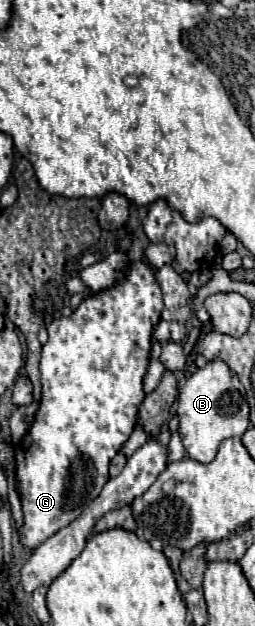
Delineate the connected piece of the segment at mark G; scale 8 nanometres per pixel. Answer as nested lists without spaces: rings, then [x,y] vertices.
[[[134,262],[130,264],[126,278],[120,280],[114,288],[102,290],[98,294],[94,294],[92,298],[82,300],[82,304],[74,310],[72,316],[64,316],[54,320],[46,330],[48,330],[48,344],[42,348],[42,360],[40,360],[40,374],[42,374],[42,400],[40,400],[40,408],[36,412],[36,420],[30,428],[30,432],[22,438],[22,442],[18,444],[18,460],[16,460],[16,480],[18,480],[18,492],[20,492],[20,500],[22,500],[22,514],[24,514],[24,524],[18,528],[18,538],[20,544],[28,550],[38,548],[44,540],[48,540],[52,534],[56,534],[60,528],[68,526],[70,522],[74,522],[82,510],[100,494],[102,486],[108,482],[108,464],[110,460],[118,454],[118,450],[122,448],[122,444],[128,440],[128,436],[132,434],[134,426],[136,426],[136,412],[140,402],[144,400],[144,390],[142,390],[142,378],[146,374],[148,368],[148,358],[150,358],[150,342],[152,342],[152,332],[154,326],[160,322],[160,312],[162,312],[162,292],[154,280],[152,270],[144,264],[144,262]]]

